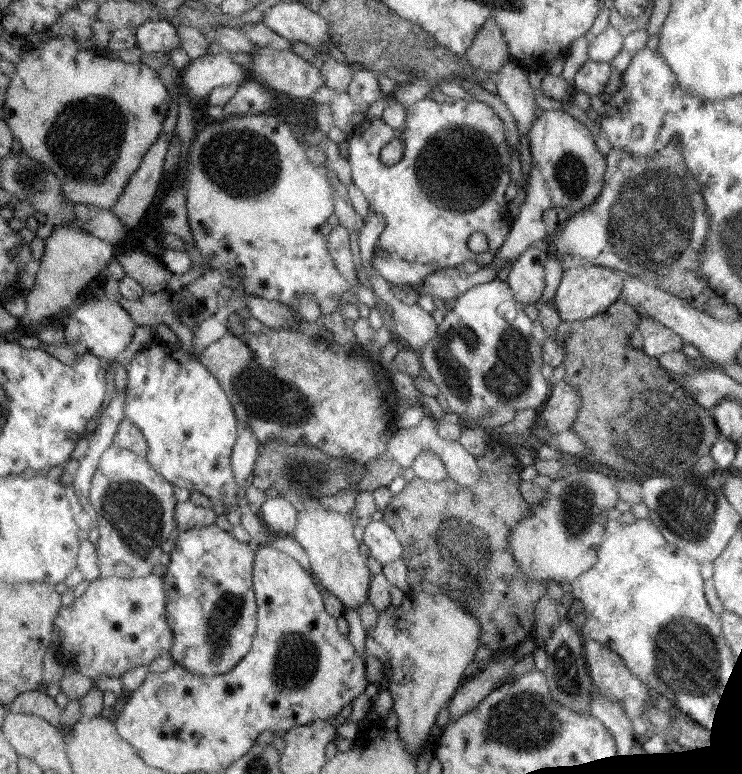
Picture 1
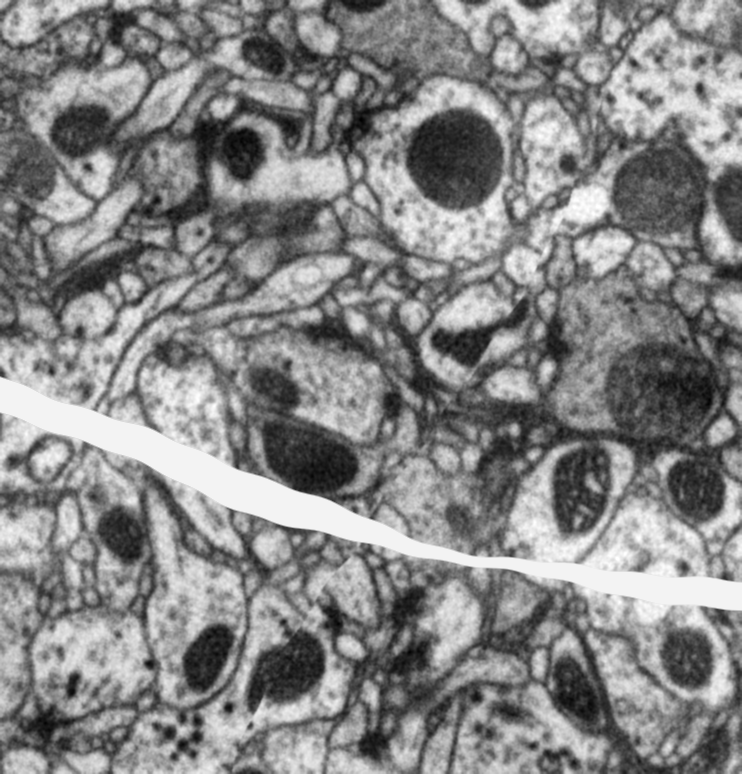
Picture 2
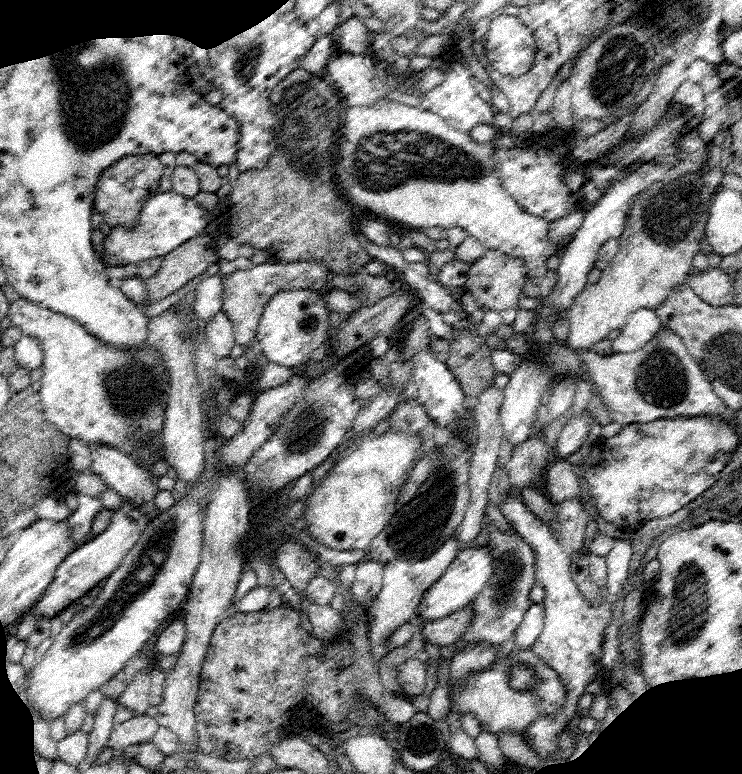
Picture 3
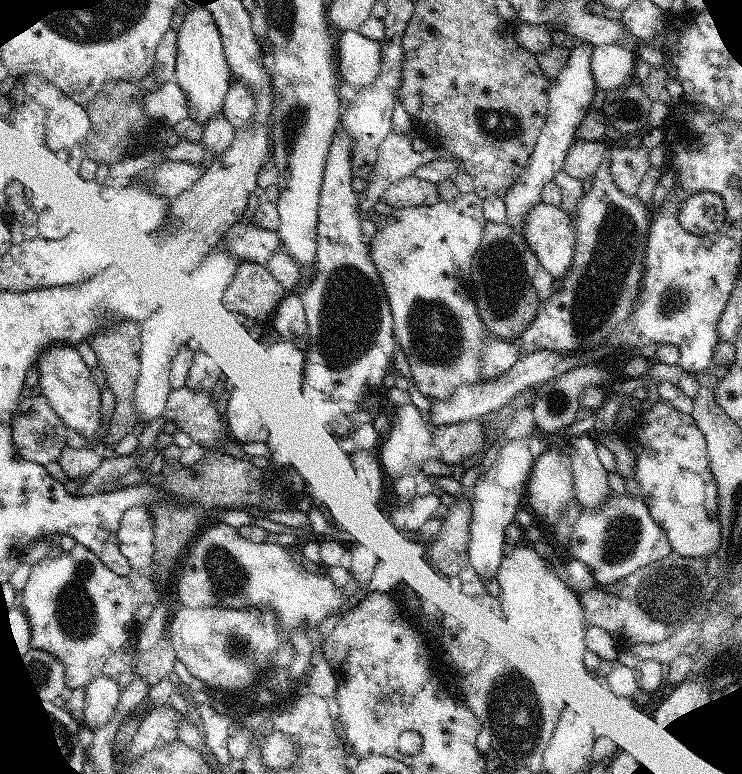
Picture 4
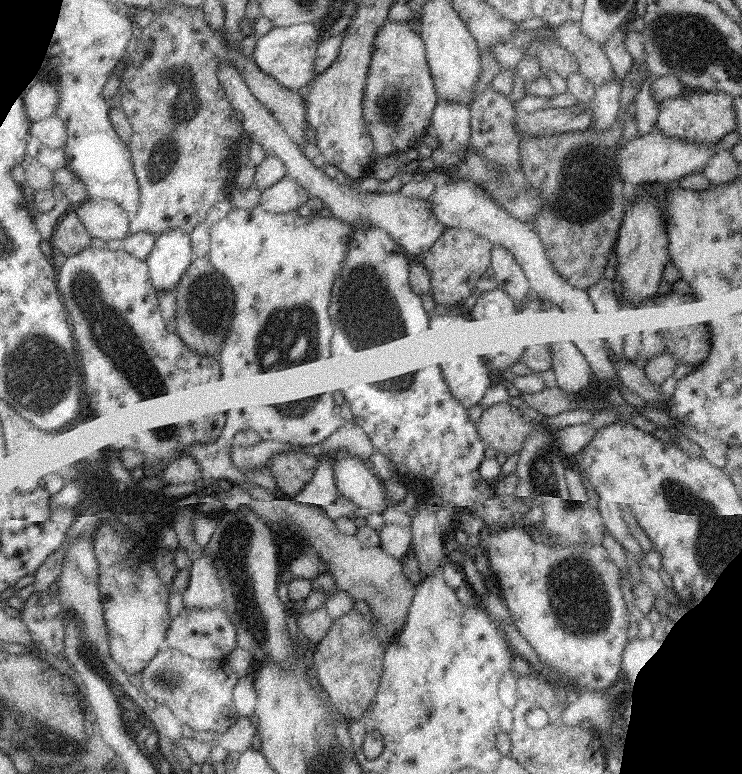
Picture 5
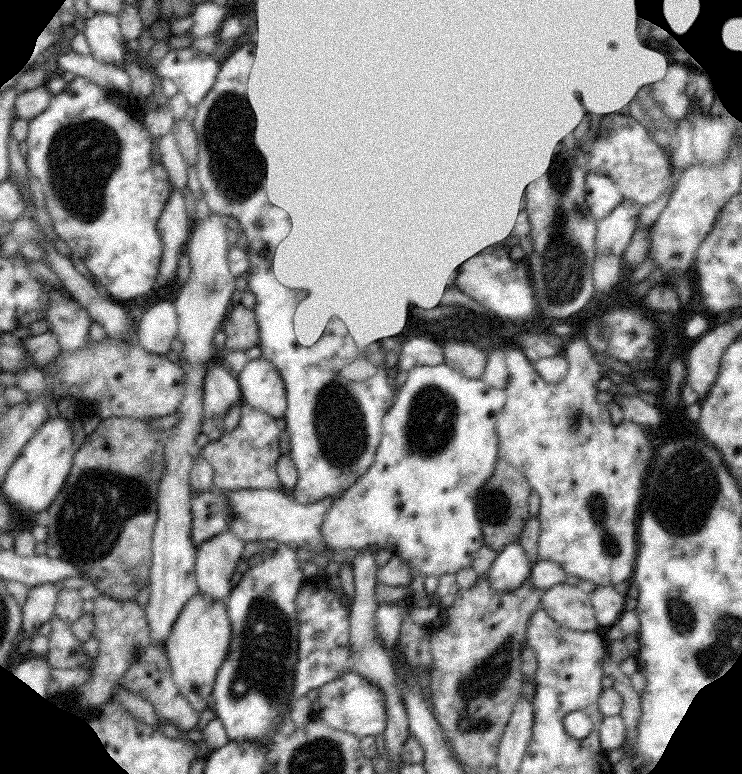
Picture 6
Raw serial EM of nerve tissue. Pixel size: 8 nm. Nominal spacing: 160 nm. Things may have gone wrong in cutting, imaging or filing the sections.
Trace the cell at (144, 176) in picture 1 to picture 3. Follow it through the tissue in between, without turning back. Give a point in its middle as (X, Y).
(373, 755)

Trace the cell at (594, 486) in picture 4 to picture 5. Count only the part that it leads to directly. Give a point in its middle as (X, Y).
(204, 591)

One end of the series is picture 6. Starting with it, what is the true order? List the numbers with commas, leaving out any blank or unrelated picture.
6, 5, 4, 3, 2, 1

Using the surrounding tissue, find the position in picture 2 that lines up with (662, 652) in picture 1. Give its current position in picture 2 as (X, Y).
(664, 655)

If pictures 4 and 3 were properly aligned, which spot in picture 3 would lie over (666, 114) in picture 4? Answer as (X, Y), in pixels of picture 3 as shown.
(459, 759)

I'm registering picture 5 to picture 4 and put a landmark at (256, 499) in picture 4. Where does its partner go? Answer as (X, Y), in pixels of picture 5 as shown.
(478, 462)

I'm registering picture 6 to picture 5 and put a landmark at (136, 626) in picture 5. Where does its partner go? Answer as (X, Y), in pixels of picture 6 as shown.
(674, 233)

